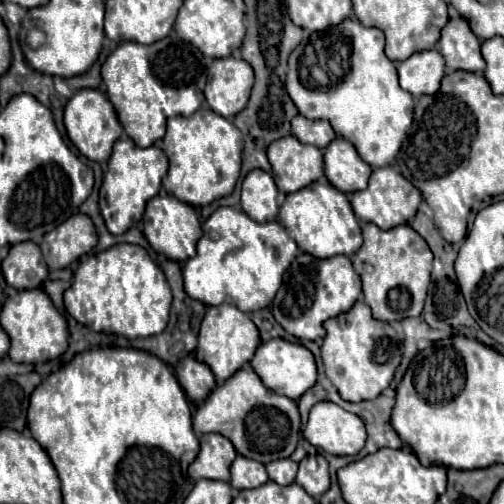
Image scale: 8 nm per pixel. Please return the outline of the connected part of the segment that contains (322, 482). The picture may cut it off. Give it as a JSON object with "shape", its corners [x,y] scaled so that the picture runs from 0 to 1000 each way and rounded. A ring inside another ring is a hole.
{"shape":[[[617,903],[605,907],[593,919],[589,958],[609,970],[613,982],[637,986],[653,970],[653,935],[649,935],[649,911],[641,903]]]}

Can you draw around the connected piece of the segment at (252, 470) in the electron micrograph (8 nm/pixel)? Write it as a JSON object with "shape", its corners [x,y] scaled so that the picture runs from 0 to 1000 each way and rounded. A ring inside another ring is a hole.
{"shape":[[[470,903],[470,911],[458,923],[458,962],[466,970],[506,970],[530,954],[534,946],[522,919]]]}

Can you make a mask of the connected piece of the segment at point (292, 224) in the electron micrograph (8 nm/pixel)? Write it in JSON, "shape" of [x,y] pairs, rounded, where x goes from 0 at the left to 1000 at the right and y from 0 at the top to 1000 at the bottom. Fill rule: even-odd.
{"shape":[[[645,351],[621,359],[617,367],[585,383],[573,383],[565,391],[565,403],[554,411],[550,438],[569,454],[569,462],[577,462],[577,474],[593,486],[597,498],[633,514],[649,514],[661,506],[696,510],[720,486],[716,450],[696,415],[692,395],[685,391],[685,383],[665,375]]]}

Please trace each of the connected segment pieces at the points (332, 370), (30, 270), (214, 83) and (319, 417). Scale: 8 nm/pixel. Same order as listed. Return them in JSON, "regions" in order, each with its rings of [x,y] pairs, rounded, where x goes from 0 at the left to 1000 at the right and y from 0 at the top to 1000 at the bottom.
{"regions":[[[[708,597],[692,617],[673,621],[645,637],[649,665],[637,685],[637,716],[653,756],[669,768],[685,796],[724,796],[744,792],[764,768],[772,768],[784,732],[796,716],[796,677],[784,653],[736,625],[724,597]]],[[[42,478],[22,486],[18,506],[6,514],[6,546],[14,565],[30,573],[81,569],[97,538],[77,486],[65,478]]],[[[470,113],[423,117],[403,185],[427,224],[462,236],[490,208],[498,177],[502,137],[490,121]]],[[[633,796],[613,819],[601,867],[657,903],[704,903],[724,883],[720,835],[657,796]]]]}

